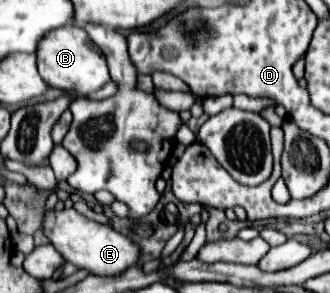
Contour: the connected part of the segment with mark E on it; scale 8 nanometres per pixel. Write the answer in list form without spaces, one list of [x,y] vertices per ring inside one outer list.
[[[74,209],[46,211],[44,215],[46,215],[44,233],[68,263],[74,263],[76,267],[86,269],[98,277],[116,277],[130,267],[140,267],[142,261],[140,245],[130,237],[114,231],[110,225],[90,221],[84,215],[76,213]]]

